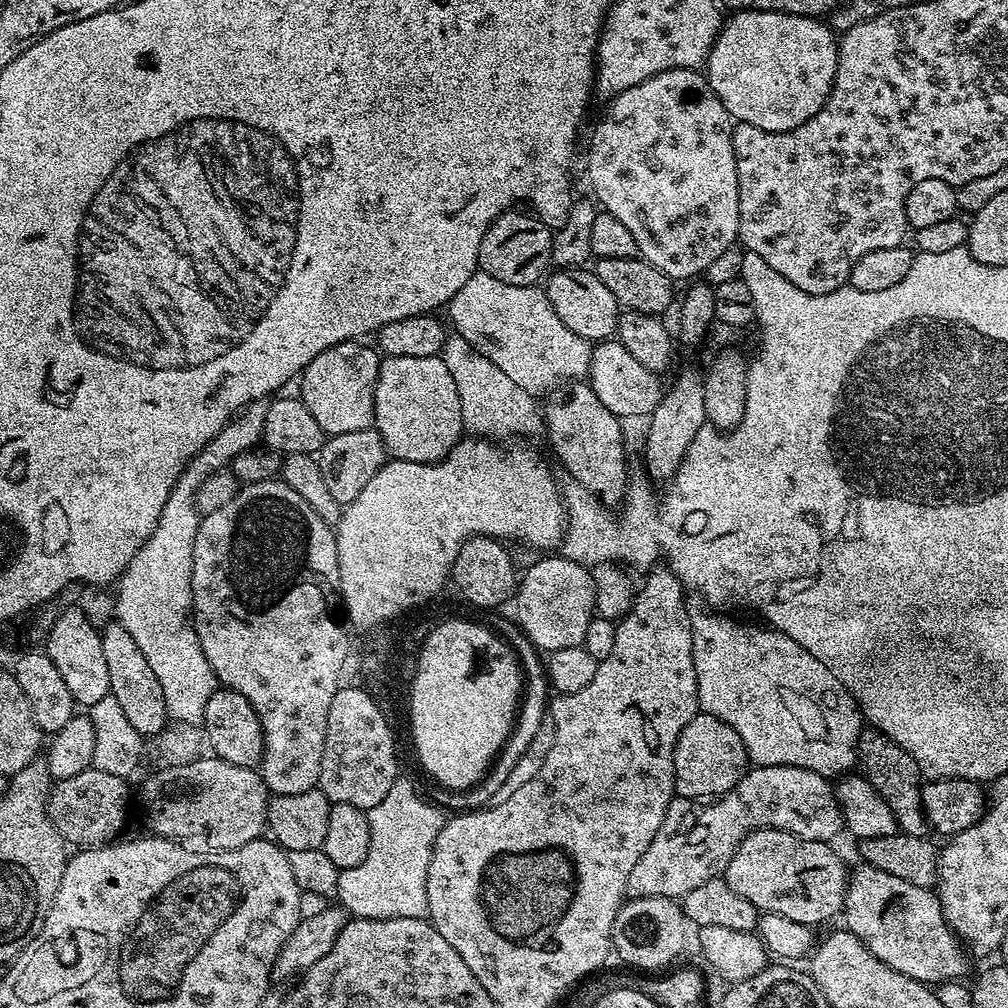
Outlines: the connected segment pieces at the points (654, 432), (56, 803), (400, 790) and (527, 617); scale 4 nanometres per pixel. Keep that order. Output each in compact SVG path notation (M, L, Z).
M688 368L671 387L667 387L660 405L647 417L648 441L644 444L644 468L648 471L649 481L671 481L684 460L690 442L694 442L694 434L698 434L705 422L704 377L699 371L696 373Z
M94 767L74 774L74 778L55 781L48 794L48 813L61 838L75 846L99 846L115 841L128 820L128 783L125 778Z
M398 778L394 786L390 786L386 798L382 798L378 806L367 809L367 814L370 822L370 850L357 868L346 868L341 871L335 894L339 907L362 920L425 919L428 914L426 874L432 861L432 847L436 845L436 839L446 819L445 813L442 814L434 805L427 804L416 793L416 788L410 781Z
M544 554L528 569L523 569L514 593L516 620L528 640L544 654L579 648L596 611L592 573L585 565L566 559L562 554Z

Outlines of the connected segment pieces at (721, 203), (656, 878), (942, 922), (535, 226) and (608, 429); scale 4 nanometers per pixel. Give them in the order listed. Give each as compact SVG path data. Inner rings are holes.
M694 68L668 69L658 73L640 85L630 86L628 90L609 99L604 112L604 117L596 124L596 133L592 136L592 149L588 152L588 176L592 179L591 195L598 201L599 207L605 212L614 214L630 234L634 234L637 253L643 259L651 262L658 270L662 270L673 281L691 281L699 274L707 273L708 267L722 254L722 250L733 247L740 235L740 215L738 214L738 170L734 162L734 146L732 145L732 130L734 121L726 106L714 94L714 90L708 84L707 75L703 71Z
M759 766L749 767L736 785L724 796L715 797L700 813L696 813L697 801L692 798L674 798L662 818L662 826L658 826L658 834L654 834L654 842L646 846L646 854L638 858L633 872L628 879L629 897L665 896L671 900L682 898L694 890L694 886L702 886L702 882L717 879L734 858L738 846L754 830L773 828L794 834L803 840L835 841L839 832L845 831L844 815L840 804L836 801L836 793L829 777L821 776L814 770L806 770L798 766Z
M863 862L857 865L856 869L851 869L848 889L844 891L842 920L848 923L845 924L847 931L853 932L868 947L870 954L874 954L874 958L886 962L886 966L898 970L898 974L906 974L906 978L914 978L929 986L941 984L944 980L964 978L968 972L969 953L963 952L965 945L946 922L939 895L933 889L894 878L894 874L886 874L886 870L878 870Z
M520 210L504 212L488 225L486 234L482 234L482 246L478 246L478 268L502 282L510 282L510 286L531 288L545 279L552 264L553 229L547 228L527 211L516 211Z
M583 379L565 382L547 393L548 405L543 405L542 420L546 425L546 436L552 443L552 452L560 459L560 464L573 476L575 483L586 489L605 506L623 505L625 495L630 487L628 480L628 464L624 461L624 432L620 429L621 417L610 414L602 402L598 402L598 394L594 394L592 385Z

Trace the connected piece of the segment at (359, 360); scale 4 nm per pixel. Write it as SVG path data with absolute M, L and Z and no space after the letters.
M359 339L335 344L311 360L299 377L299 399L303 400L306 410L314 414L318 426L322 426L328 436L373 427L376 418L374 394L382 356L373 345L372 348L368 342Z

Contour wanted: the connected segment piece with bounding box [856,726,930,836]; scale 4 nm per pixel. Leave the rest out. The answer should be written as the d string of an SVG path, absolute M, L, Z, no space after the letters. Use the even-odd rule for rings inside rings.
M871 726L865 727L860 733L860 741L856 743L856 755L858 764L863 775L868 781L886 798L886 806L890 806L890 814L896 820L896 827L901 832L911 836L928 836L930 829L928 820L924 817L924 808L920 805L920 790L922 787L922 777L914 758L902 750L886 734L882 734L880 729Z

